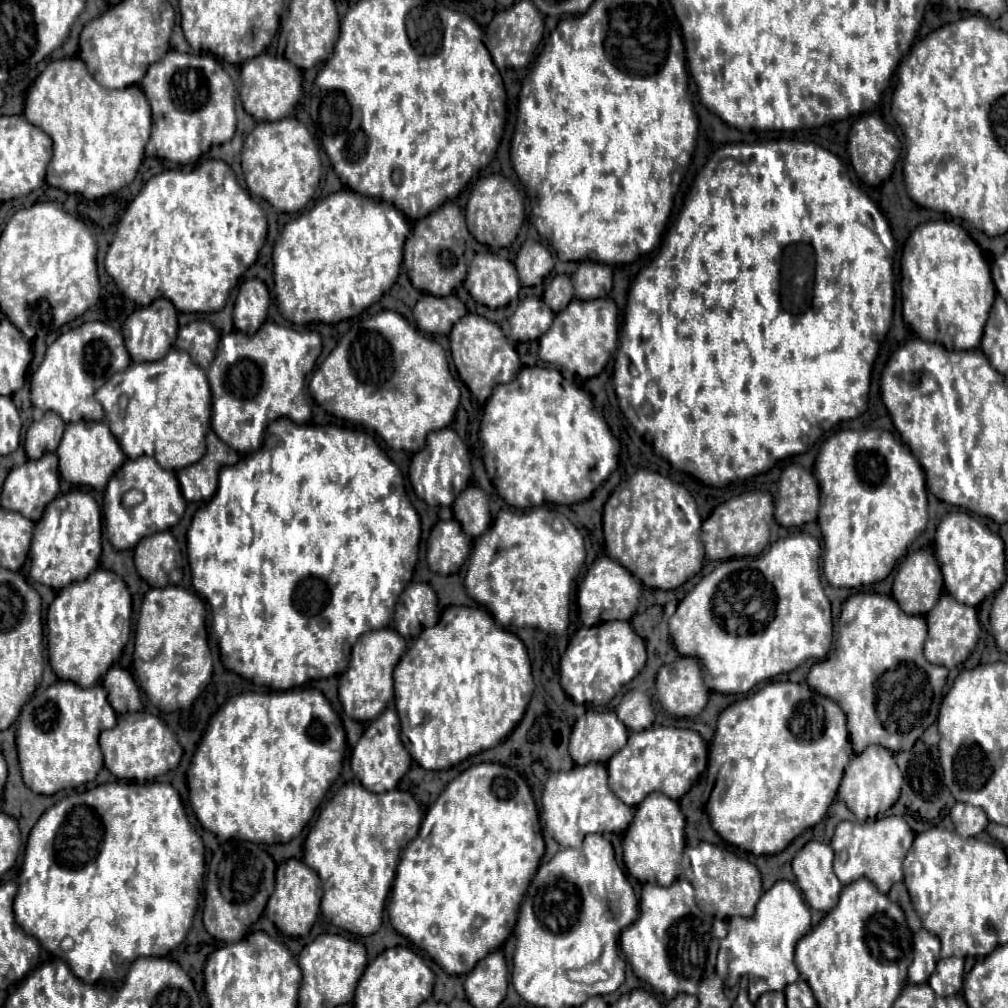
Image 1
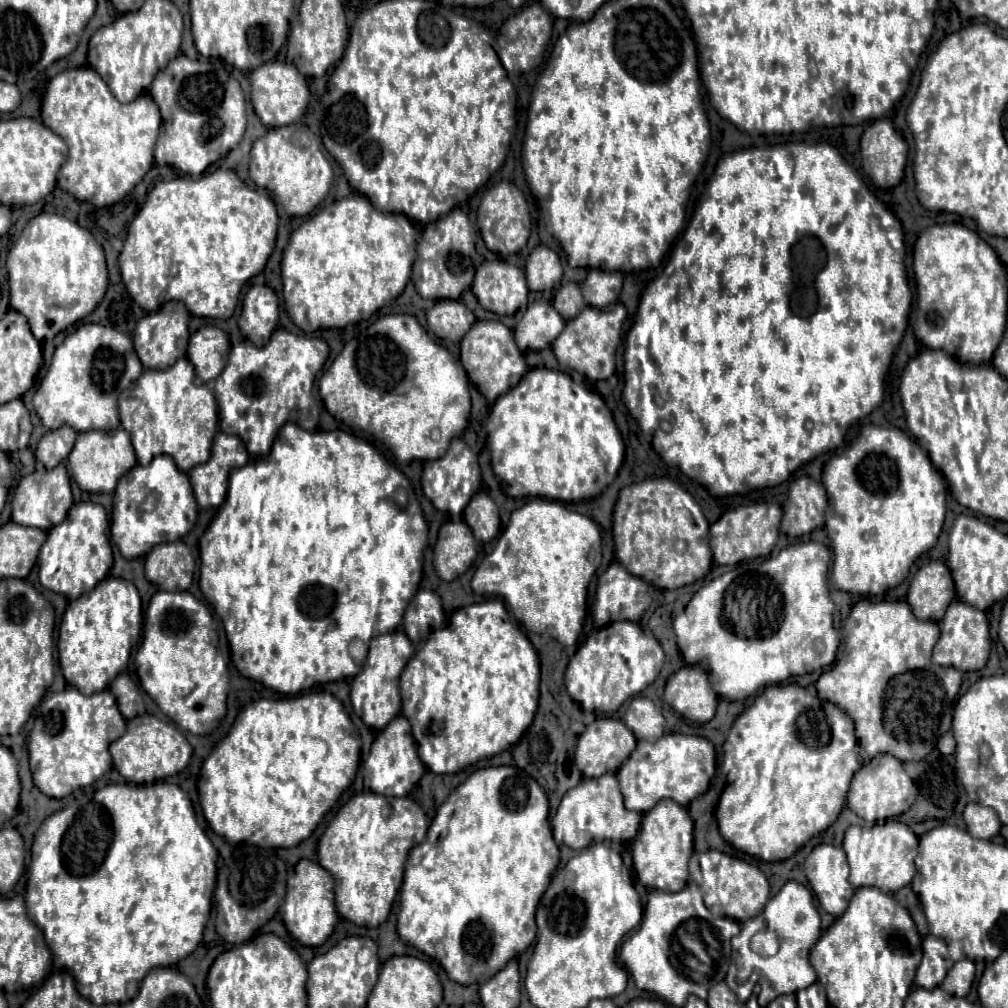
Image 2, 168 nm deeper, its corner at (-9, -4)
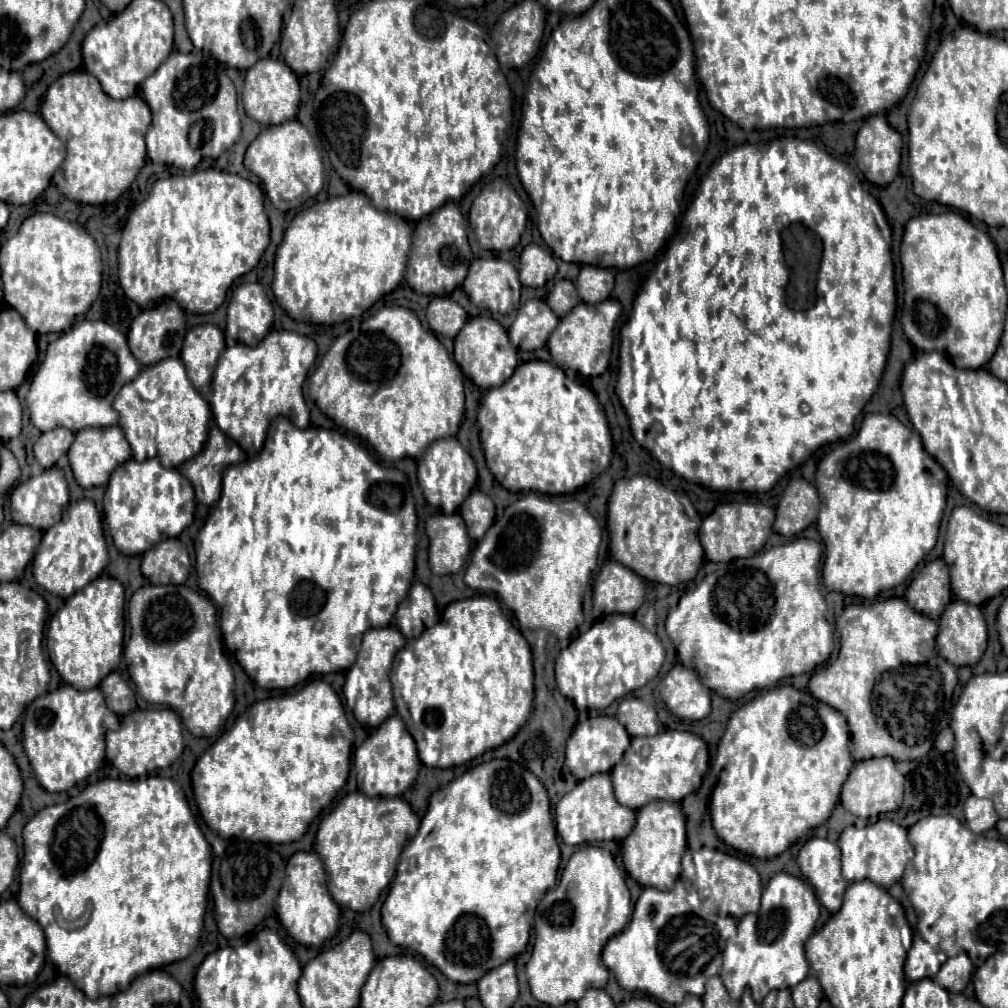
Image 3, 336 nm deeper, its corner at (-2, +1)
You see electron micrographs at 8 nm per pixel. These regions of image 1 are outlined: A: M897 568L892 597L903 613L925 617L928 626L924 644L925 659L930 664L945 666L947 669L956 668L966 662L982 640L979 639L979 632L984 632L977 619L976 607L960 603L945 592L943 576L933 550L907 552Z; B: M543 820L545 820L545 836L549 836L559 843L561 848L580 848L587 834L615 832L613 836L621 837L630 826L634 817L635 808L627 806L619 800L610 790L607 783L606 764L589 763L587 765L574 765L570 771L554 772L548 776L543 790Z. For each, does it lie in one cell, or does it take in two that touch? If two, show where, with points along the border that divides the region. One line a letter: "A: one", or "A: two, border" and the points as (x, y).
A: two, border (944, 591), (934, 604), (925, 616)
B: one

